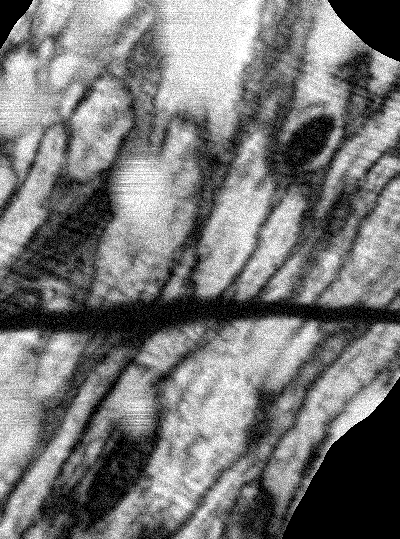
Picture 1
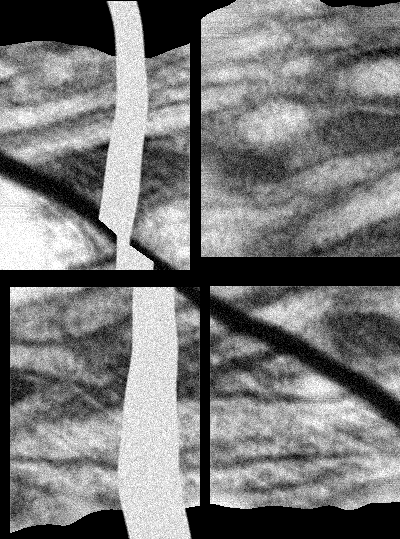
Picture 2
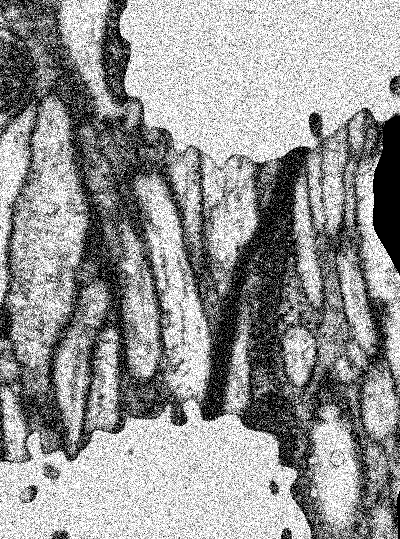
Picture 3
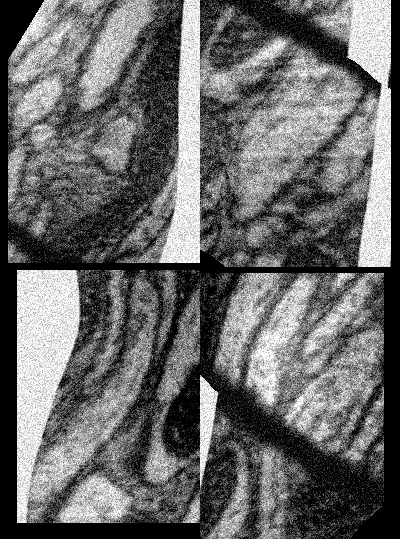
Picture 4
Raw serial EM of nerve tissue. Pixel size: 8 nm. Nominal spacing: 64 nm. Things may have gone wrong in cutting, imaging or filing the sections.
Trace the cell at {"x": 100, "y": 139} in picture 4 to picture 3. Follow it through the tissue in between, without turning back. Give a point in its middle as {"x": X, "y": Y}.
{"x": 300, "y": 350}

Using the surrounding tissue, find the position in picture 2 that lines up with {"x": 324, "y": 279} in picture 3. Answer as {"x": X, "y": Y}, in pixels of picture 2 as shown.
{"x": 174, "y": 103}

